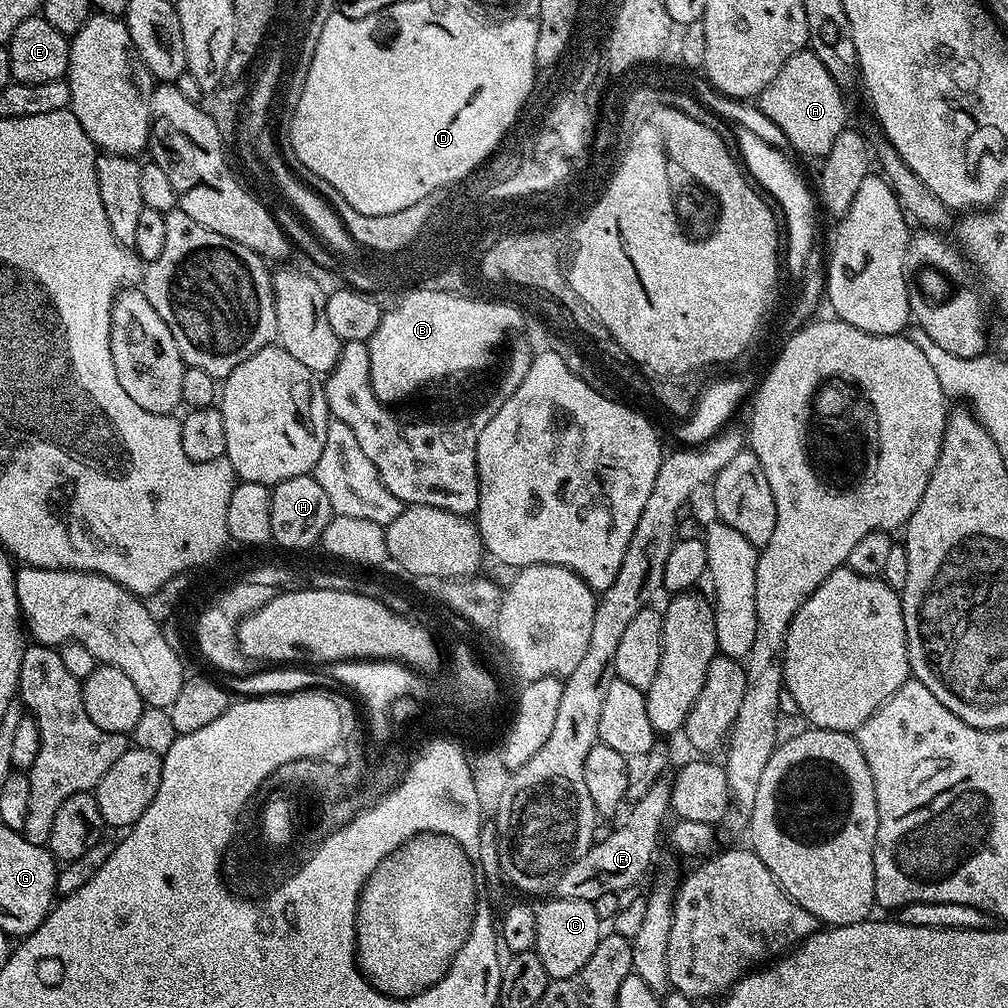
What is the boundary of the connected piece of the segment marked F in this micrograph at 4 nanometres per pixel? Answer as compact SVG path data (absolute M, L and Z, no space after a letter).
M666 778L666 780L656 781L652 789L629 810L628 821L621 828L613 827L610 838L606 838L606 842L593 843L592 847L586 850L586 854L582 854L582 858L578 858L570 866L566 866L563 874L556 879L555 895L562 898L578 898L595 902L598 898L602 898L602 894L627 893L627 888L634 887L647 874L648 867L652 864L652 855L656 852L656 843L660 840L660 830L664 826L664 819L670 816L671 802L672 780Z

